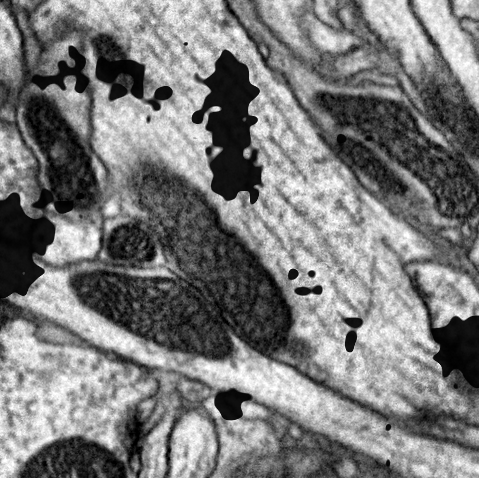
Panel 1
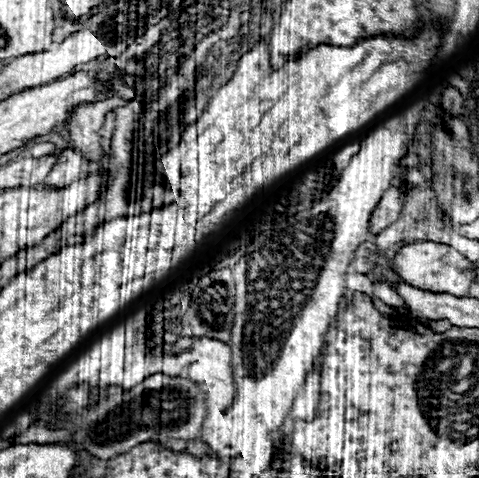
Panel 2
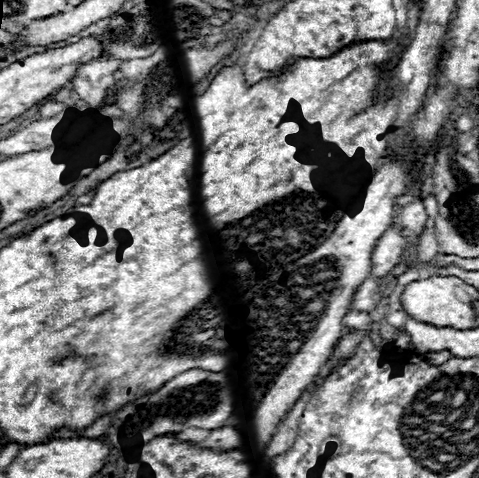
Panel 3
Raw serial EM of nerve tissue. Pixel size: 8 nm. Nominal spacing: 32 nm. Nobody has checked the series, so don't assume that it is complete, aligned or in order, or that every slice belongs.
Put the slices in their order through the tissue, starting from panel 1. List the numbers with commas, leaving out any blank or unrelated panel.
1, 2, 3

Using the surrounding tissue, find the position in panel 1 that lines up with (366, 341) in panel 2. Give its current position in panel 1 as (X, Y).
(113, 392)

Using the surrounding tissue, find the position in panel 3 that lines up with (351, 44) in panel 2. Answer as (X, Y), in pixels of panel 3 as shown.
(328, 53)

